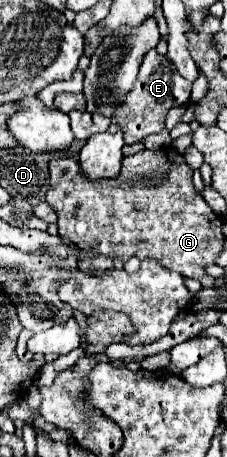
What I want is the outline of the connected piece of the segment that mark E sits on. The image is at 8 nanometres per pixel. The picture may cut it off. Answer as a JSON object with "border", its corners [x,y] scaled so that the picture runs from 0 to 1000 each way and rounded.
{"border":[[[674,105],[630,127],[612,166],[586,184],[586,197],[559,201],[559,214],[542,214],[542,228],[507,241],[507,249],[489,258],[489,276],[515,280],[515,284],[524,280],[542,284],[551,315],[595,315],[595,311],[621,311],[639,298],[656,298],[674,289],[709,289],[727,280],[736,245],[762,232],[824,228],[833,219],[841,219],[841,179],[806,175],[806,166],[789,166],[789,158],[753,140],[753,131],[736,131],[736,123],[709,123]]]}

